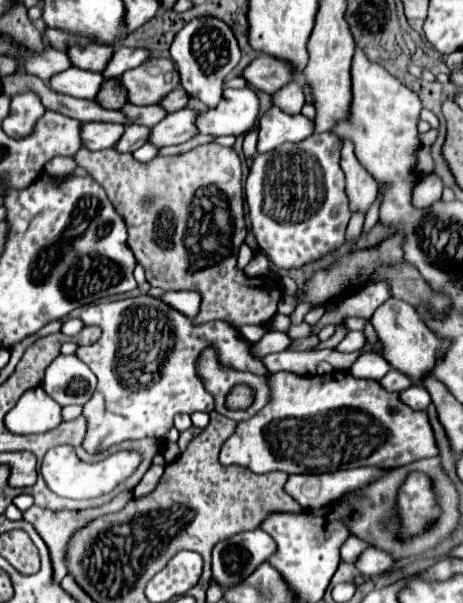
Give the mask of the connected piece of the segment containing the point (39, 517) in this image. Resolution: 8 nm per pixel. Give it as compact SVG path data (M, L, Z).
M123 491L123 493L119 493L109 505L99 507L99 509L83 509L83 511L47 511L47 509L41 509L41 507L33 505L29 511L23 513L23 519L29 521L29 523L35 527L35 531L43 537L43 541L47 543L47 547L49 547L49 551L51 551L51 561L53 565L53 573L55 573L55 581L61 581L61 579L65 577L65 573L67 573L67 565L65 564L64 559L67 553L67 547L69 547L73 535L75 535L81 527L87 527L89 521L93 521L93 519L97 519L97 517L101 517L101 515L115 513L115 511L123 509L125 503L127 503L131 497L133 497L131 491Z

